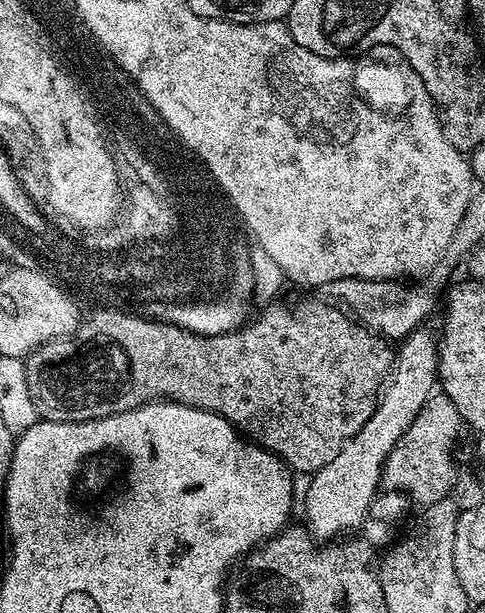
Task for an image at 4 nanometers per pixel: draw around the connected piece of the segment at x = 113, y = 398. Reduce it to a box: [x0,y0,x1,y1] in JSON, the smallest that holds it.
[25,301,395,473]

